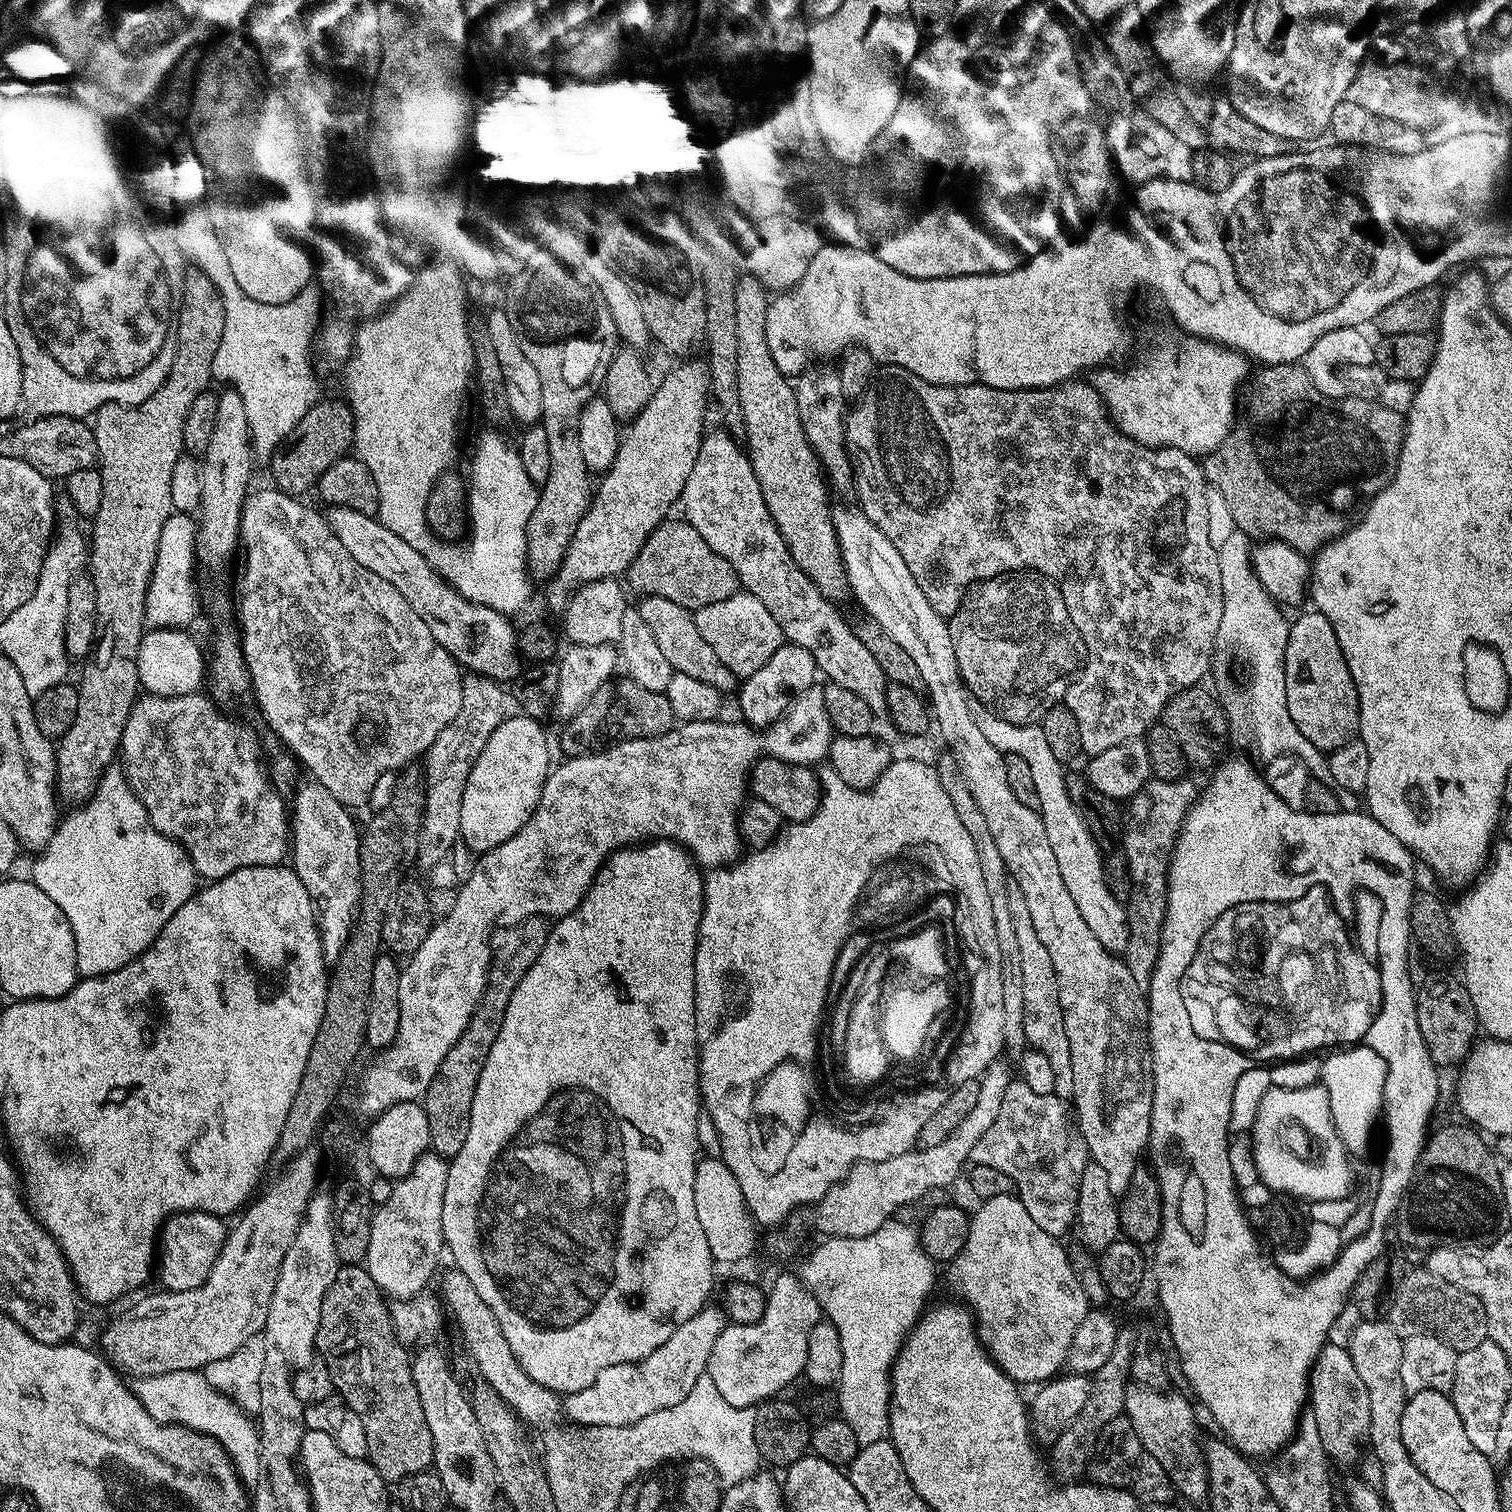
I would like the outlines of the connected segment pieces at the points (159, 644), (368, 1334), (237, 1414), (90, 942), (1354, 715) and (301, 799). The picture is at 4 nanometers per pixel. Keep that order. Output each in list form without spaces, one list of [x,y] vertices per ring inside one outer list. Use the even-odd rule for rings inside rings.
[[[154,628],[145,631],[144,637],[142,638],[142,646],[138,648],[138,678],[140,679],[141,689],[147,695],[150,696],[185,696],[186,694],[194,694],[195,692],[200,692],[202,686],[200,683],[205,683],[206,680],[206,652],[200,649],[200,644],[191,636],[191,631],[185,630],[183,628]]]
[[[345,1264],[338,1270],[326,1298],[322,1298],[322,1314],[318,1318],[318,1334],[315,1351],[330,1370],[333,1389],[362,1418],[366,1429],[367,1459],[378,1470],[385,1482],[399,1482],[410,1474],[427,1472],[433,1467],[434,1446],[430,1438],[430,1426],[426,1426],[426,1414],[422,1414],[422,1401],[418,1399],[418,1386],[414,1386],[412,1356],[409,1349],[396,1337],[392,1325],[389,1301],[375,1284],[367,1267]]]
[[[174,1370],[170,1374],[142,1376],[135,1381],[134,1391],[142,1406],[159,1424],[180,1424],[195,1432],[214,1437],[228,1452],[245,1485],[258,1482],[260,1434],[253,1419],[232,1399],[222,1395],[200,1370]]]
[[[113,766],[104,773],[100,784],[96,787],[96,792],[88,800],[87,804],[77,807],[73,816],[65,815],[56,826],[56,833],[50,838],[50,842],[39,853],[40,856],[32,864],[32,873],[30,879],[32,883],[39,886],[43,892],[58,905],[58,910],[66,914],[66,922],[74,930],[74,946],[76,947],[76,970],[81,977],[85,976],[105,976],[122,966],[126,966],[137,956],[143,954],[156,939],[159,938],[161,930],[174,918],[174,914],[180,909],[191,896],[196,895],[198,891],[198,877],[196,867],[193,866],[191,858],[179,842],[172,839],[171,836],[163,836],[148,820],[148,811],[146,806],[142,806],[140,799],[132,792],[127,778],[119,767]]]
[[[1307,611],[1288,626],[1284,663],[1286,710],[1290,710],[1290,718],[1294,718],[1294,726],[1298,726],[1303,736],[1310,738],[1320,752],[1331,754],[1338,746],[1346,746],[1346,742],[1357,739],[1360,699],[1350,666],[1346,666],[1346,658],[1342,658],[1342,646],[1338,634],[1334,634],[1334,626],[1330,626],[1321,612]]]
[[[307,782],[290,800],[290,867],[302,878],[302,886],[306,886],[306,894],[310,894],[312,908],[316,912],[316,925],[320,931],[320,941],[324,951],[324,959],[328,962],[342,954],[346,942],[356,922],[356,914],[360,911],[360,895],[362,894],[362,878],[360,877],[360,833],[352,821],[353,813],[345,808],[326,786],[315,782]]]

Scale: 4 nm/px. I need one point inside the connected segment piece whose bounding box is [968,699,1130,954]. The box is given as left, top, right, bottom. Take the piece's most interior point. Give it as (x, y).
(1080, 862)

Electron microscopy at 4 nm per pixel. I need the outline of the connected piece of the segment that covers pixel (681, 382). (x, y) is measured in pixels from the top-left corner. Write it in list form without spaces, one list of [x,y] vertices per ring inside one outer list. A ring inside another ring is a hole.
[[[688,358],[677,366],[673,372],[664,376],[664,381],[657,383],[652,389],[650,402],[627,425],[623,433],[618,454],[614,458],[614,466],[599,477],[592,493],[592,501],[588,504],[582,522],[574,530],[574,538],[570,538],[570,546],[564,555],[564,561],[552,579],[547,581],[544,600],[548,608],[556,614],[563,613],[568,606],[568,599],[584,584],[620,578],[627,573],[631,564],[636,561],[648,535],[665,520],[669,519],[672,507],[677,507],[683,497],[686,478],[690,478],[690,470],[694,470],[694,462],[698,458],[700,443],[704,441],[704,411],[710,408],[710,374],[707,363],[703,359]]]

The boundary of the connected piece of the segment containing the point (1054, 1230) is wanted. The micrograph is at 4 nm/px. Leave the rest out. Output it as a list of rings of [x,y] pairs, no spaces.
[[[1022,1078],[1012,1079],[1010,1086],[1006,1086],[1006,1094],[1002,1097],[1002,1107],[998,1110],[998,1118],[994,1118],[994,1124],[986,1130],[986,1134],[982,1134],[982,1138],[978,1138],[978,1142],[974,1142],[974,1150],[970,1160],[972,1164],[990,1166],[994,1170],[1002,1170],[1002,1174],[1011,1176],[1013,1182],[1016,1183],[1016,1192],[1019,1195],[1022,1206],[1026,1206],[1026,1211],[1030,1213],[1030,1218],[1034,1218],[1034,1222],[1038,1222],[1038,1226],[1042,1226],[1042,1230],[1046,1230],[1046,1234],[1057,1238],[1063,1237],[1063,1232],[1068,1227],[1071,1229],[1077,1223],[1076,1199],[1079,1192],[1079,1180],[1082,1178],[1083,1170],[1089,1164],[1090,1157],[1088,1155],[1088,1147],[1084,1145],[1084,1139],[1080,1137],[1079,1131],[1074,1130],[1073,1125],[1070,1123],[1069,1105],[1061,1100],[1059,1096],[1055,1094],[1034,1094],[1034,1090],[1030,1090],[1030,1086]]]

